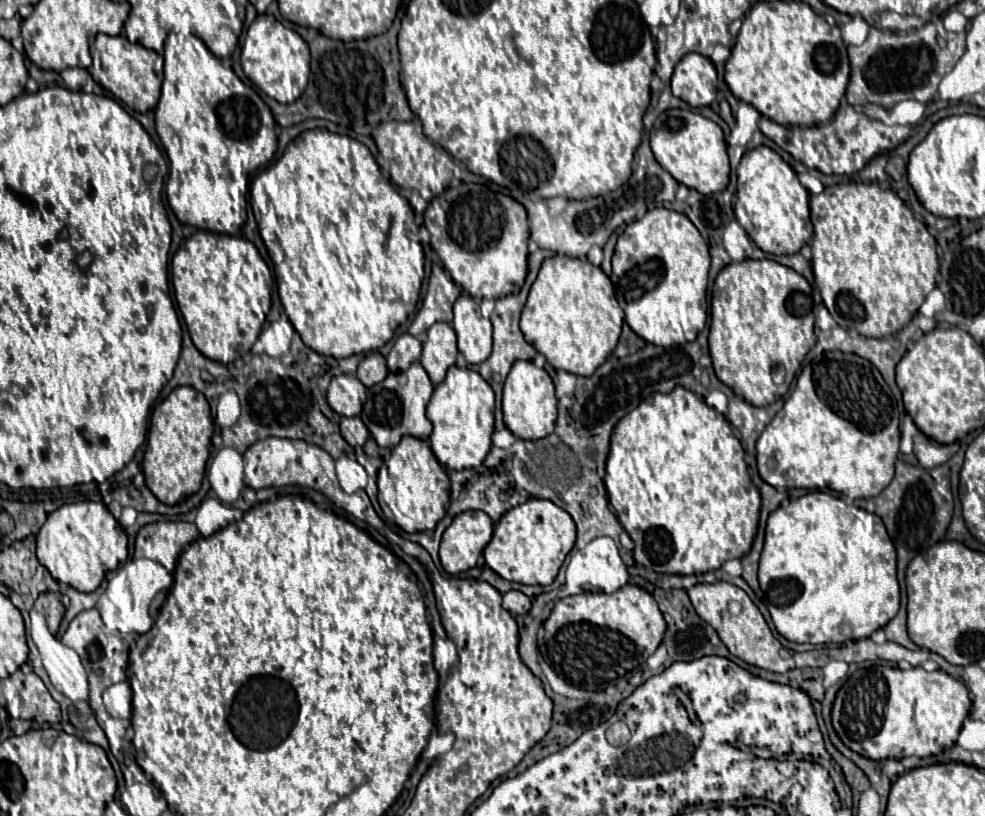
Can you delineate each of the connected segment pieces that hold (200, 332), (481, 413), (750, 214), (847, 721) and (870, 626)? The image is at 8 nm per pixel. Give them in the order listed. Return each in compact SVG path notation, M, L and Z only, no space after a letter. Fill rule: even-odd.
M197 230L173 256L171 282L189 336L201 354L231 364L253 348L267 315L262 304L271 304L269 288L274 282L253 242Z
M451 366L447 370L447 378L435 386L435 392L427 404L427 418L433 424L429 444L439 464L453 470L479 468L491 450L493 410L495 394L481 374L469 368L461 370Z
M757 146L741 158L737 178L737 222L763 252L797 254L811 240L813 224L809 218L809 192L801 186L795 170L775 150Z
M877 664L871 668L861 668L849 676L837 692L831 720L843 744L865 758L925 758L941 754L957 742L969 710L969 690L947 672L927 672L921 666L899 670Z
M811 492L789 500L769 514L765 546L759 560L759 584L767 594L767 608L781 636L791 642L829 644L841 642L841 624L851 626L853 640L867 638L883 628L899 610L897 552L877 514L845 504L825 492Z

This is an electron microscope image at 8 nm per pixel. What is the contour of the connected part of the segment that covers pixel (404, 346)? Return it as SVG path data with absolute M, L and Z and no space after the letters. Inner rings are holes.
M401 334L386 357L388 370L405 372L413 362L421 358L421 342L411 334Z

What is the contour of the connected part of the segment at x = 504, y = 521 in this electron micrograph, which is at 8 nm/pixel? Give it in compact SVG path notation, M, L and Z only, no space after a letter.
M529 498L525 504L519 504L501 516L501 520L495 524L491 542L483 550L483 556L487 566L505 580L547 586L555 580L573 544L575 522L571 516L551 500Z

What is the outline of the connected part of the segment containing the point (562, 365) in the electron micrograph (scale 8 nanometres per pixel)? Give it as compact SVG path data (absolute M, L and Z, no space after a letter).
M557 254L543 260L537 280L529 290L521 314L521 332L555 370L589 376L615 350L623 318L625 314L615 300L613 284L601 268Z

